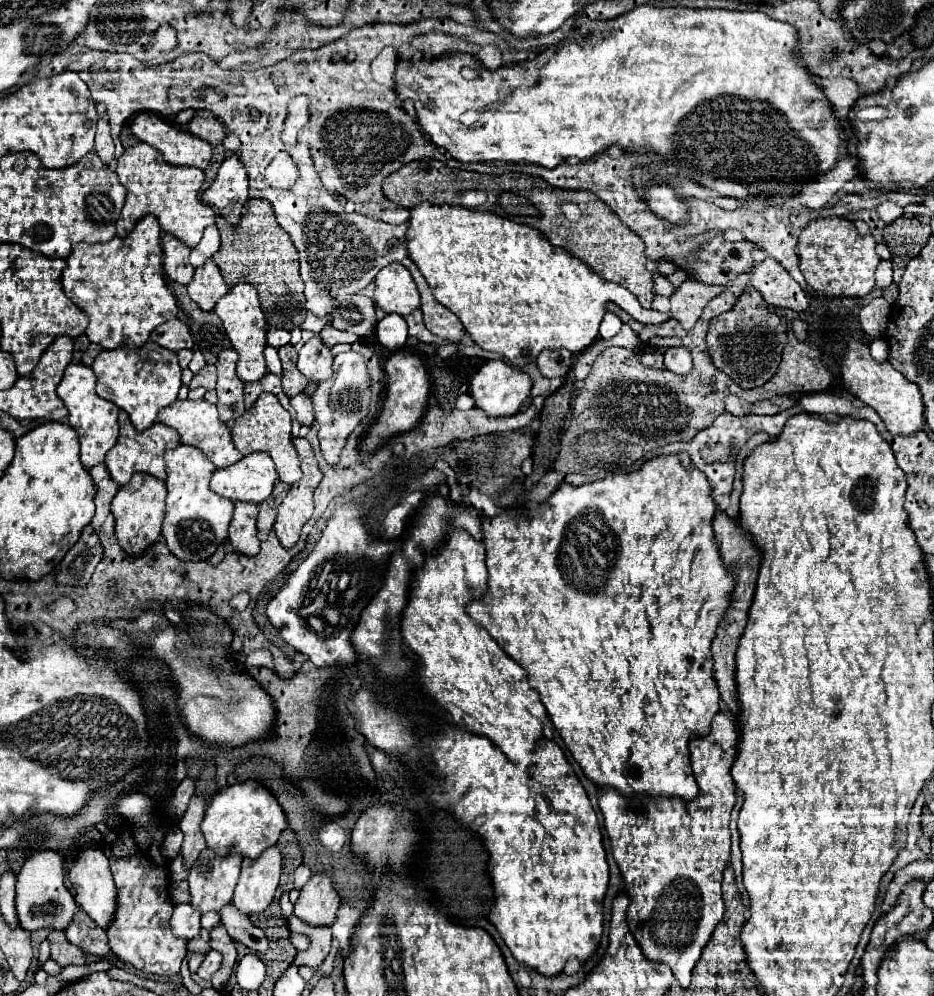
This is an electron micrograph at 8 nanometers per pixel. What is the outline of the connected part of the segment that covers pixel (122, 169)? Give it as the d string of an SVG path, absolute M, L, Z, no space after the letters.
M140 142L132 148L126 148L116 162L116 174L120 184L126 188L126 204L116 222L120 238L128 236L142 216L154 214L164 232L176 236L188 248L194 248L200 242L202 232L216 220L216 212L200 198L204 172L200 168L176 168L166 164L162 154L148 144Z

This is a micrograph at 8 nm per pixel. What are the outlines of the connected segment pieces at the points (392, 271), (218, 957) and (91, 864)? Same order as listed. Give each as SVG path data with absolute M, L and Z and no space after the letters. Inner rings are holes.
M392 262L378 272L374 300L384 312L400 316L406 316L420 306L416 284L410 272L398 262Z
M210 950L210 952L206 954L206 958L204 958L204 962L200 964L200 968L198 968L196 974L198 974L202 980L210 980L212 974L220 968L220 964L222 964L222 954Z
M88 842L82 846L82 850L78 850L74 864L68 872L68 878L72 882L72 888L76 888L76 902L84 908L84 912L102 928L108 928L110 918L114 916L114 906L116 906L116 886L112 880L112 872L108 866L108 858L104 856L104 852Z

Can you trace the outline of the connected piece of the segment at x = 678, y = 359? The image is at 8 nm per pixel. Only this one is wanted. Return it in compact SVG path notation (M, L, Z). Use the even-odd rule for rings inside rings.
M684 346L668 348L664 352L664 366L674 374L688 374L692 370L692 354Z

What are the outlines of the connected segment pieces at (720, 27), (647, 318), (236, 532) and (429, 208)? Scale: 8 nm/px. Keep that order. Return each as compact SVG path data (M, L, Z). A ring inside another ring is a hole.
M636 6L624 16L606 22L584 22L578 26L566 42L560 42L552 52L542 50L534 60L518 62L514 66L500 66L498 70L488 70L480 60L466 52L448 52L434 60L404 60L398 56L394 90L400 100L412 100L416 108L416 120L424 134L438 146L444 148L452 158L460 162L528 162L544 168L556 168L568 158L590 160L602 150L618 144L628 152L654 154L662 162L676 162L678 176L686 176L708 190L716 190L738 200L770 200L776 196L790 196L804 184L812 182L816 174L830 170L840 158L840 130L826 100L822 88L814 82L810 72L798 62L792 48L796 44L796 30L786 22L772 20L762 12L732 12L732 10L712 10L712 8L688 8L688 6Z
M644 310L644 324L664 324L666 320L670 320L670 314L662 314L662 312L656 312L656 310Z
M236 502L234 516L230 522L230 532L228 532L228 544L234 552L246 554L246 556L258 554L260 540L258 540L256 520L258 520L258 506L256 504Z
M422 202L410 210L406 252L420 268L434 298L460 318L468 336L480 348L498 352L518 368L534 362L544 348L566 348L574 354L588 348L598 338L598 326L606 314L606 302L616 302L622 308L628 308L624 304L640 308L626 288L602 278L566 250L554 248L538 230L500 218L492 212Z

